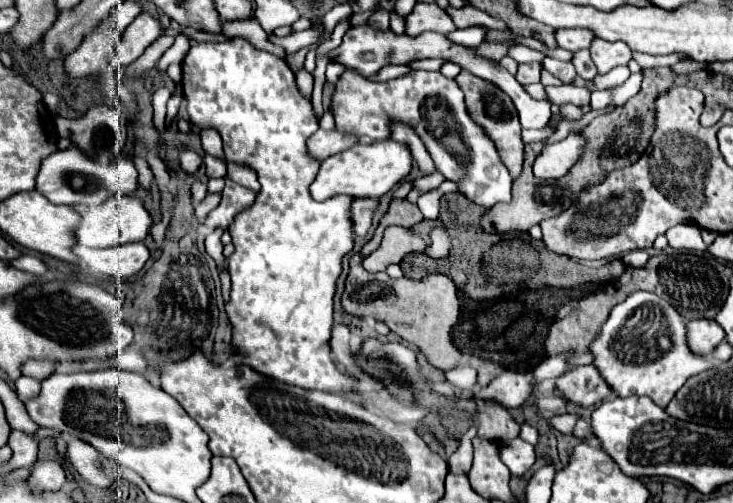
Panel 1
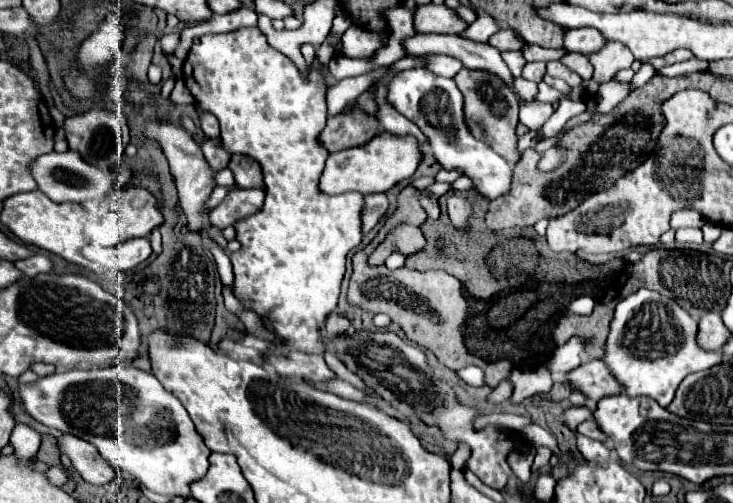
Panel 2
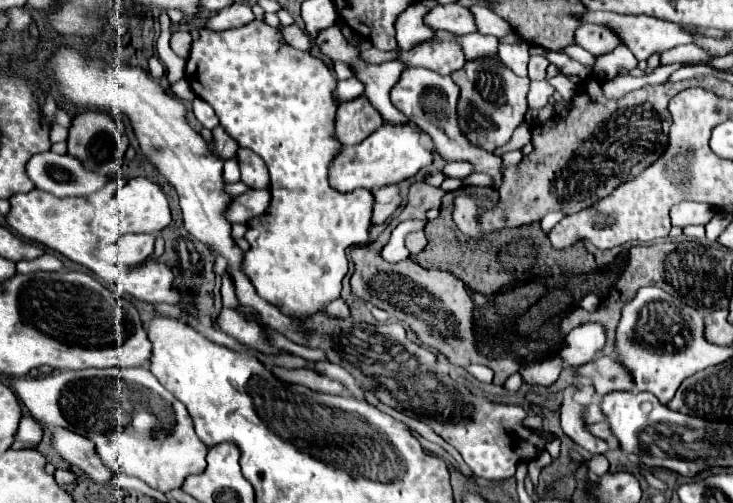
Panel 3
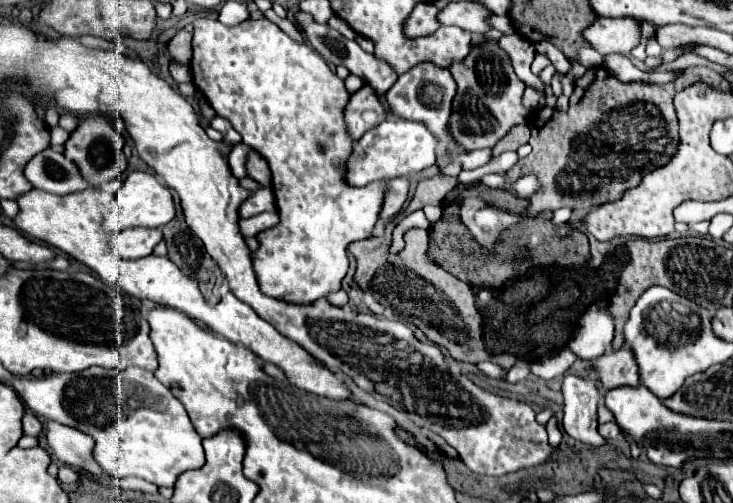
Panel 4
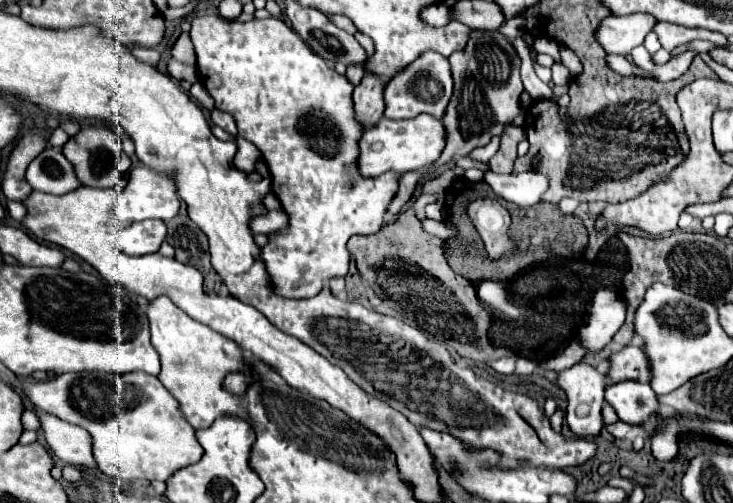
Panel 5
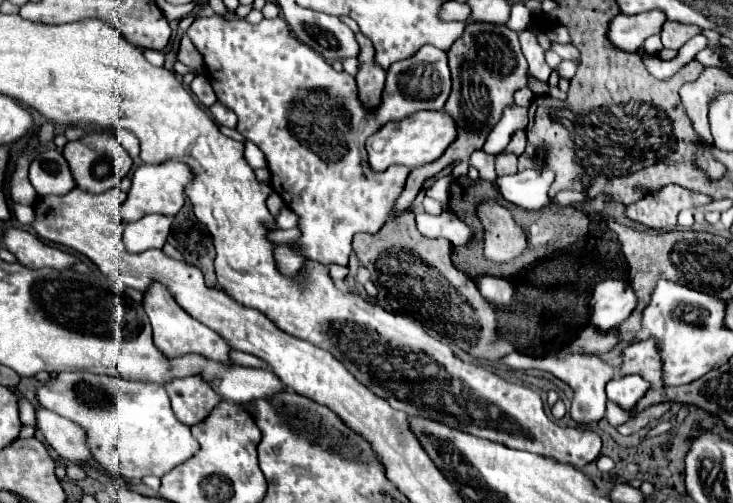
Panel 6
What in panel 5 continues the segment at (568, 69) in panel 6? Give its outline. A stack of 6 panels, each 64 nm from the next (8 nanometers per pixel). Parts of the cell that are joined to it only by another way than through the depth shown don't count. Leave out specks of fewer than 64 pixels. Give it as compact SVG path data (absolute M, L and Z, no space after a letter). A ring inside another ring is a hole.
M555 63L552 67L552 80L556 86L562 86L568 84L571 80L571 74L565 65L560 63Z

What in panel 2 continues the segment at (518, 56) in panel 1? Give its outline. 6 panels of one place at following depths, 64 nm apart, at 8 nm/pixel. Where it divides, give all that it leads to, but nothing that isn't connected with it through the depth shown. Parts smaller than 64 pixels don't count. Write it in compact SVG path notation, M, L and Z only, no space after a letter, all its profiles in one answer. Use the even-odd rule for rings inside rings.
M525 45L521 52L527 62L559 60L569 52L565 48L547 49L538 45Z

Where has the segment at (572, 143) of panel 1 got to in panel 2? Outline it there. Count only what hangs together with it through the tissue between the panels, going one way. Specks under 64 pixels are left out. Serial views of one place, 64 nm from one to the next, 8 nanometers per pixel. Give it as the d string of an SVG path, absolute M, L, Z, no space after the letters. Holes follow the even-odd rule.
M550 148L550 150L546 150L544 154L542 154L542 160L540 160L540 168L542 170L552 170L562 158L560 158L560 150L556 150L556 148Z

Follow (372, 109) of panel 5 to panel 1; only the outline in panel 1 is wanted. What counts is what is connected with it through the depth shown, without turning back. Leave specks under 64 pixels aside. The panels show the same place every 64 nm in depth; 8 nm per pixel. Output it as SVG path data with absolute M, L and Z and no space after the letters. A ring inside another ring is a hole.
M318 130L310 140L308 140L308 150L316 160L324 160L332 154L344 152L352 148L356 142L360 142L358 136L348 136L340 130Z

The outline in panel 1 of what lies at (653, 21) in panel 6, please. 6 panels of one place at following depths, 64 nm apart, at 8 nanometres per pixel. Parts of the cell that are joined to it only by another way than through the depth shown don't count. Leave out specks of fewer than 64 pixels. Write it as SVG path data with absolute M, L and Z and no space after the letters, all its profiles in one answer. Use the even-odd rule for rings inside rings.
M578 28L578 30L556 30L556 40L560 48L566 48L570 52L578 52L582 48L590 48L594 40L594 32L588 32L588 28Z

